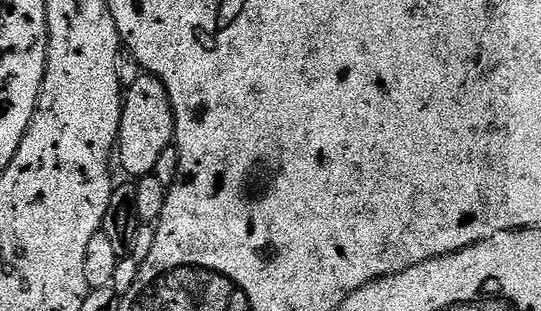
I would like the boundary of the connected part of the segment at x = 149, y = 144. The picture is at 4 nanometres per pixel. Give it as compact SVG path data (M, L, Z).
M140 75L132 85L132 90L127 90L124 97L124 110L120 116L120 136L118 138L118 161L120 165L135 179L143 179L155 174L156 164L169 152L174 141L176 131L176 118L172 115L172 104L168 101L168 92L163 85L151 75Z

